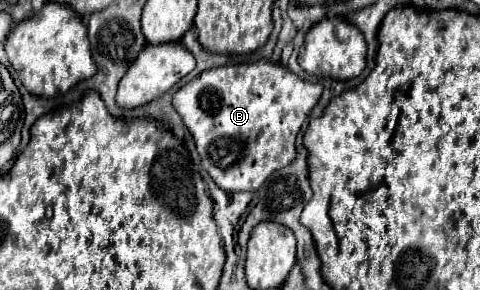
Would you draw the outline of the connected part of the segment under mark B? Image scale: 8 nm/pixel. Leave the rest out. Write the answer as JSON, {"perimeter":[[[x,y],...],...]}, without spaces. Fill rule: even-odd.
{"perimeter":[[[258,60],[206,70],[172,98],[194,136],[202,168],[224,192],[256,192],[270,174],[294,160],[296,136],[322,96],[322,84],[306,82],[282,64]]]}

